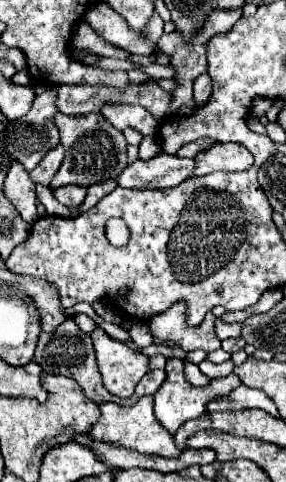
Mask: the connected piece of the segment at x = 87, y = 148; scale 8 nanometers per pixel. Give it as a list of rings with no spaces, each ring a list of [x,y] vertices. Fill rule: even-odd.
[[[101,113],[93,115],[63,115],[55,117],[61,131],[61,145],[65,147],[65,159],[53,177],[53,189],[63,185],[95,185],[107,179],[117,179],[127,163],[127,145],[121,131],[117,131]]]

